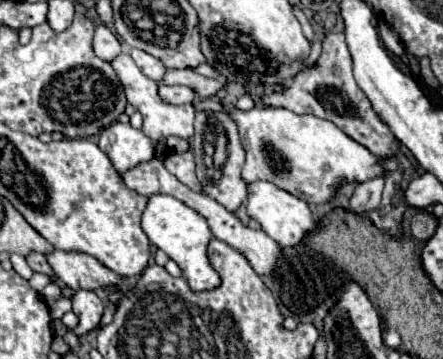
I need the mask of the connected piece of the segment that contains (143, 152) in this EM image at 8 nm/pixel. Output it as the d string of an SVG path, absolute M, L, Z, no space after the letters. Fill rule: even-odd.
M113 122L101 132L99 148L111 158L113 166L121 174L155 158L155 142L145 136L143 130L121 122Z

